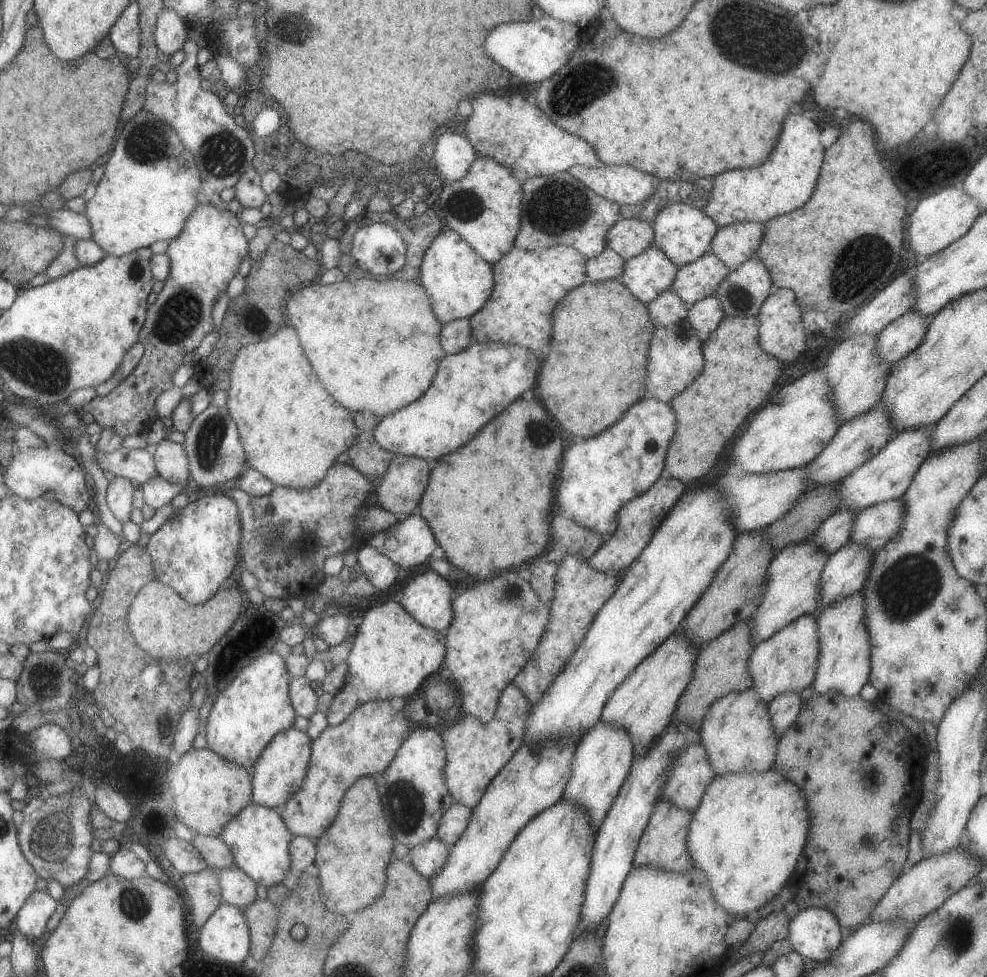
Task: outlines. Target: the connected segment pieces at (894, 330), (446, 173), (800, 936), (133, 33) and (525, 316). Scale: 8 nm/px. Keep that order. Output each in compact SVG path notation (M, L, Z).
M909 309L878 332L876 353L889 365L907 356L924 339L930 320Z
M442 133L436 141L429 161L436 166L438 173L449 182L463 178L471 163L478 157L471 143L461 134Z
M807 907L788 922L788 941L792 950L806 960L825 961L841 943L839 922L827 907Z
M130 2L112 24L108 35L118 55L128 59L138 56L140 47L140 26L137 2Z
M553 245L548 249L535 248L532 251L513 246L509 252L506 252L491 265L494 280L492 293L479 312L469 318L474 342L503 343L506 346L517 345L525 347L531 352L539 352L539 354L547 356L549 338L551 338L551 312L564 294L587 282L585 261L586 258L580 252L567 245Z

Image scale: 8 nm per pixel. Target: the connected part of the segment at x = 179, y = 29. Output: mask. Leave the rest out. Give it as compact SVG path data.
M162 8L154 24L154 41L163 58L168 58L184 45L187 24L171 9Z

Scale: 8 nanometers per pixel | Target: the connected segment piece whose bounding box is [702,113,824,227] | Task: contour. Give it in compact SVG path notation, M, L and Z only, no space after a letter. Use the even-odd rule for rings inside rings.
M810 114L787 116L775 150L757 168L733 169L713 177L711 198L702 208L718 227L736 222L764 223L791 212L811 196L824 157L819 128Z

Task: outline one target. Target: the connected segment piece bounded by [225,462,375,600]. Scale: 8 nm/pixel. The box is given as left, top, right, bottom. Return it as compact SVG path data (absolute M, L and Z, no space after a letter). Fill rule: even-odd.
M335 462L324 474L321 482L310 489L297 490L274 485L269 494L260 497L252 497L239 488L231 490L225 496L232 498L238 508L242 536L238 554L239 565L253 574L257 580L257 588L264 597L288 600L310 594L325 577L323 575L325 559L329 556L341 556L345 551L349 551L351 544L359 537L356 530L356 517L365 506L373 502L374 488L375 482L364 477L353 465ZM276 527L289 529L288 541L279 542L277 546L264 551L264 546L259 539Z

